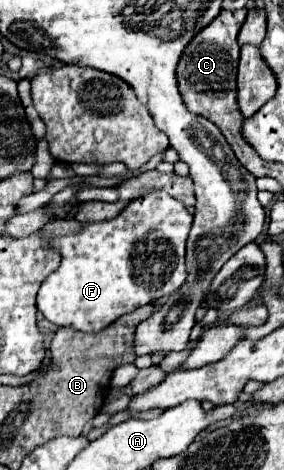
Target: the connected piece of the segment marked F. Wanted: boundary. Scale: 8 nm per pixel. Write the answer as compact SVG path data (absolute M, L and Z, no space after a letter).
M149 190L127 202L127 206L113 220L85 222L79 232L53 238L51 246L61 254L61 266L41 284L37 294L37 310L57 326L69 326L79 332L95 334L123 314L173 294L187 278L185 240L191 230L191 222L191 212L179 200L165 194L165 190Z

